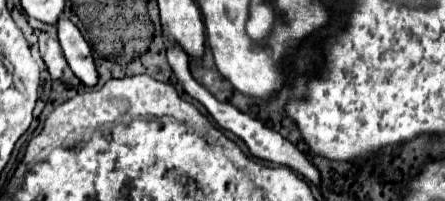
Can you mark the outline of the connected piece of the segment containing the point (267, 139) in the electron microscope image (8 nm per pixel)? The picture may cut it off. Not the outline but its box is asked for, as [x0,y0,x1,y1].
[167,42,319,184]

